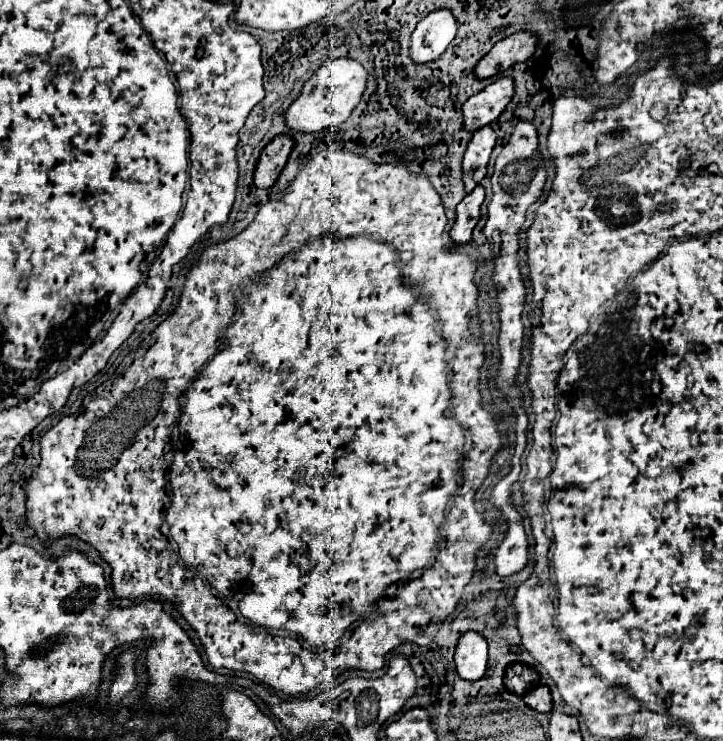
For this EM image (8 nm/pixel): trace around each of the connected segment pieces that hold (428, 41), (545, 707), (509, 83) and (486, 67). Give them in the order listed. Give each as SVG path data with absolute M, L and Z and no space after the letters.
M438 9L426 15L410 35L410 59L416 65L436 61L456 37L456 19L450 11Z
M538 685L532 691L528 691L524 695L524 703L536 711L548 713L552 711L552 697L550 697L550 689L546 685Z
M502 77L490 85L486 85L480 93L472 95L462 105L462 125L466 131L478 131L480 127L490 125L508 105L514 95L514 81Z
M514 33L502 41L498 41L490 53L486 53L474 67L474 77L476 79L490 79L506 69L510 69L516 63L522 63L532 57L534 47L536 47L536 35L534 33Z

